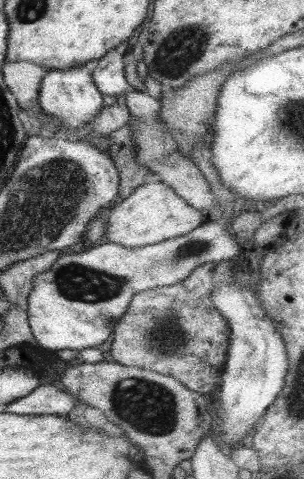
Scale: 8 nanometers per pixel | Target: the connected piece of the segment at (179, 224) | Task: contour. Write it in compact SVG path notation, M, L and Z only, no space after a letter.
M162 182L146 183L133 189L128 197L110 209L103 236L106 241L125 248L139 248L184 235L196 229L206 218L205 214L178 197L168 185Z

